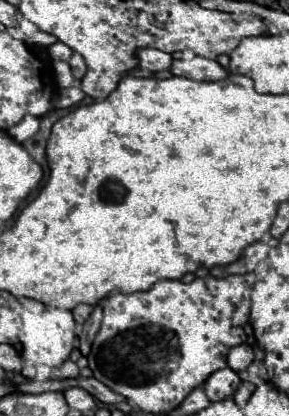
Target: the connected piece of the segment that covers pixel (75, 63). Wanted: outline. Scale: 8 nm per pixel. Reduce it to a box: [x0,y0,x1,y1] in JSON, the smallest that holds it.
[68,54,86,80]

